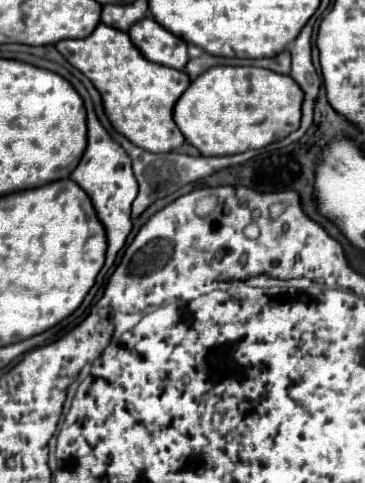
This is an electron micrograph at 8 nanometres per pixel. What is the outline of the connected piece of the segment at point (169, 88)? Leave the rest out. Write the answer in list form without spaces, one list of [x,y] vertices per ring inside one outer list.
[[[100,23],[90,37],[60,41],[56,49],[94,83],[114,129],[134,145],[152,153],[164,153],[184,143],[184,135],[172,119],[174,103],[190,85],[190,77],[184,71],[148,61],[136,45],[132,45],[128,33],[104,23]]]

